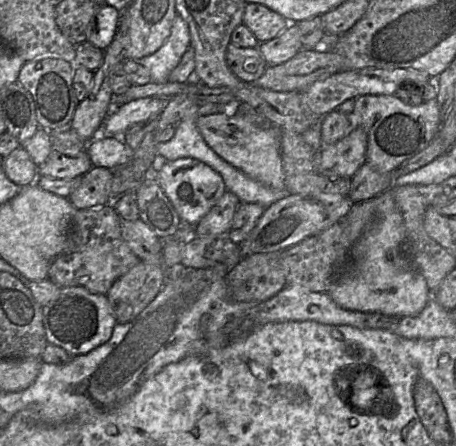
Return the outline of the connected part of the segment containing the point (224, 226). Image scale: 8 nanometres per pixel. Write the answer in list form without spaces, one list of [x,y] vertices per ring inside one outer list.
[[[229,190],[222,195],[209,212],[194,226],[195,236],[210,237],[228,235],[240,200]]]

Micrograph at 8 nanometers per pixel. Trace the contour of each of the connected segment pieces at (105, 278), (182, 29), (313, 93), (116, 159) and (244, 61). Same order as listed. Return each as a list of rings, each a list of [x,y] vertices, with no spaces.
[[[111,204],[89,210],[77,209],[67,229],[65,247],[50,265],[48,279],[58,287],[81,286],[93,294],[106,295],[112,284],[139,261],[122,237],[121,217]]]
[[[176,15],[171,33],[165,43],[152,55],[136,61],[150,73],[150,83],[164,84],[169,82],[169,75],[181,61],[190,47],[188,24],[180,15]]]
[[[412,68],[342,70],[324,80],[316,81],[308,89],[301,92],[300,96],[312,112],[323,118],[324,115],[336,110],[348,99],[356,99],[362,95],[394,95],[403,83],[414,83],[417,86],[423,86],[429,80],[429,74]]]
[[[114,137],[96,138],[87,141],[86,152],[94,167],[112,169],[127,163],[133,151]]]
[[[232,42],[226,50],[226,62],[235,76],[247,83],[259,79],[268,67],[259,47],[242,48]]]

